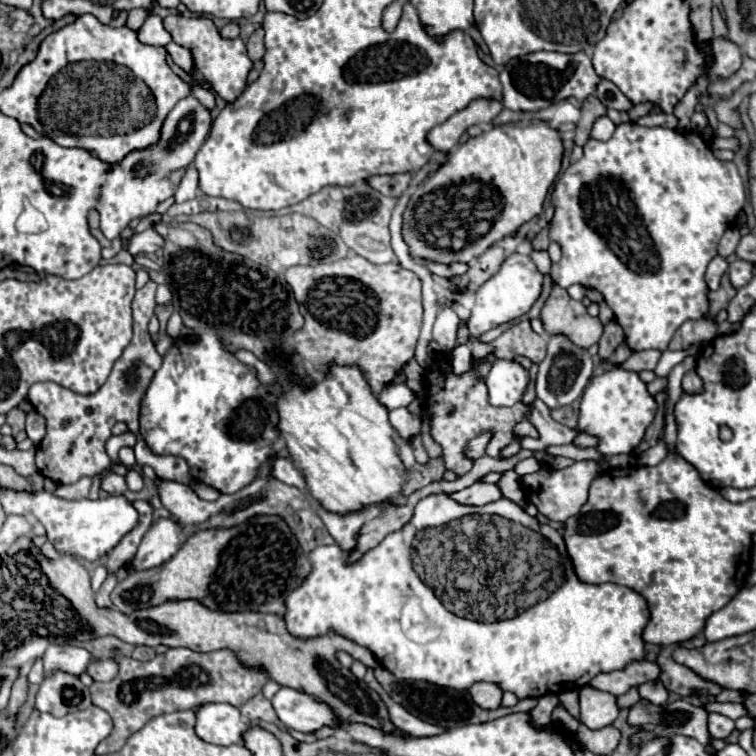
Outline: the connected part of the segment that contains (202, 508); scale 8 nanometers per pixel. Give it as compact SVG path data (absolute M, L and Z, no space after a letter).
M157 479L155 485L159 489L159 495L161 495L165 509L183 527L205 523L211 515L217 515L223 507L233 505L237 499L243 499L243 497L247 497L255 491L255 485L249 485L243 491L239 491L237 495L221 495L217 501L211 503L211 501L199 499L195 495L195 491L189 485L183 485L183 483Z

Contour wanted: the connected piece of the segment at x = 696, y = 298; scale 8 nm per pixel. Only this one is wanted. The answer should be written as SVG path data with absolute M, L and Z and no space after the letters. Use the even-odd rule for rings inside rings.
M633 121L617 125L613 137L609 141L597 141L589 139L583 147L583 157L569 165L569 169L563 173L563 177L555 183L555 189L551 193L551 203L555 207L555 215L549 225L549 239L559 243L563 257L559 263L553 263L551 267L551 279L561 287L571 287L575 283L583 287L591 287L603 293L607 305L615 313L615 319L625 331L625 339L633 351L645 351L645 349L661 349L665 351L673 333L689 319L701 319L707 315L709 301L707 301L707 285L705 285L705 269L707 263L717 255L717 245L727 227L735 225L737 213L743 209L747 197L743 179L735 167L733 161L719 161L709 143L695 131L679 131L679 129L667 129L667 127L641 127Z

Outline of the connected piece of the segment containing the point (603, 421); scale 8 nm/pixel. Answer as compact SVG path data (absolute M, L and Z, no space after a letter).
M615 367L611 371L605 371L589 381L585 387L585 393L581 397L579 407L579 429L585 433L597 435L601 443L597 449L603 455L617 455L617 453L631 453L643 439L647 425L655 417L657 403L647 393L645 383L639 379L635 371L627 371L621 367Z

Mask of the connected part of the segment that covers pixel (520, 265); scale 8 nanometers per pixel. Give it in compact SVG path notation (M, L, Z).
M513 253L511 257L507 257L503 261L501 269L477 289L475 307L473 307L471 319L467 323L469 333L481 335L481 333L505 323L505 321L511 321L515 317L525 315L531 309L531 305L537 301L537 297L541 293L541 285L543 285L543 275L537 271L533 259L529 255Z

